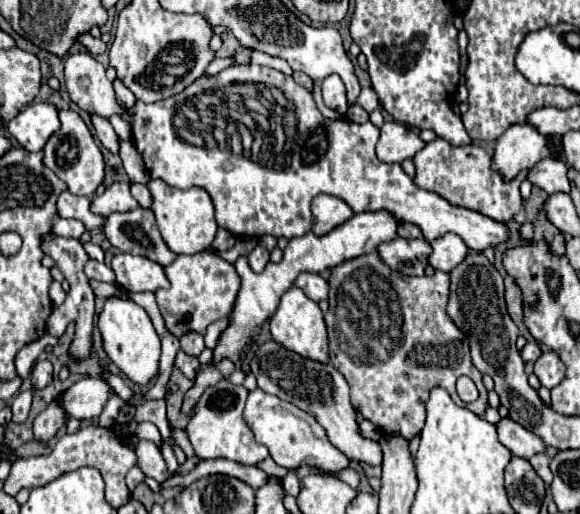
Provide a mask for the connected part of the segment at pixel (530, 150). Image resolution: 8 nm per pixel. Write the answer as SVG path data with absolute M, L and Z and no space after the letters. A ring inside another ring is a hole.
M511 125L503 135L497 137L495 153L491 157L491 169L509 183L521 171L547 157L551 157L551 153L547 149L545 135L537 133L529 125Z

